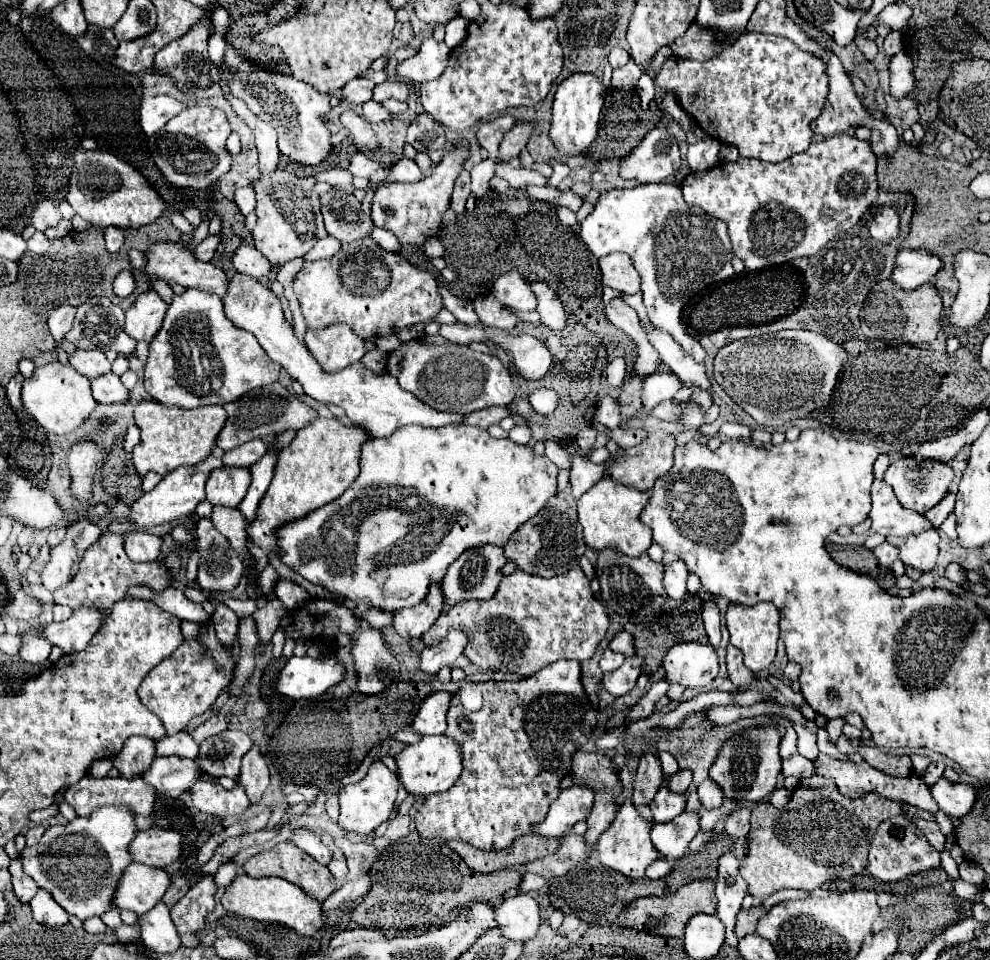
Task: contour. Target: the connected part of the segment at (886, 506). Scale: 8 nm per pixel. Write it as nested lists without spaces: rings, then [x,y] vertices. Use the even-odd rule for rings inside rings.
[[[874,479],[874,485],[872,485],[870,519],[872,519],[872,531],[884,537],[890,537],[890,535],[906,537],[906,535],[930,529],[928,519],[916,511],[904,509],[898,503],[892,487],[882,479]]]

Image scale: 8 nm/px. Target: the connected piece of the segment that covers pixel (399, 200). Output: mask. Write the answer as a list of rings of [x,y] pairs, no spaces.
[[[458,143],[456,149],[446,153],[442,161],[434,167],[434,171],[422,179],[420,183],[408,185],[408,183],[390,183],[376,191],[372,201],[372,221],[374,225],[392,231],[400,245],[416,245],[422,247],[428,237],[436,235],[440,229],[440,221],[450,207],[454,181],[464,165],[464,159],[468,157],[468,143]]]

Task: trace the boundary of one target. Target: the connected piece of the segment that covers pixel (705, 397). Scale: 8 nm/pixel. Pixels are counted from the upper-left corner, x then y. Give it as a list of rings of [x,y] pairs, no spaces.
[[[694,387],[694,391],[692,391],[692,395],[690,395],[690,401],[692,401],[692,403],[698,403],[698,407],[702,407],[702,409],[706,409],[706,411],[714,405],[712,393],[710,393],[710,391],[698,391],[696,387]]]

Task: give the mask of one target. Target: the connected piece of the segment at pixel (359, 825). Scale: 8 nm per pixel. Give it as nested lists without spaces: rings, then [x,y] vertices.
[[[382,761],[372,763],[368,775],[362,781],[348,785],[340,791],[340,817],[338,817],[340,829],[360,835],[370,835],[382,821],[390,817],[396,803],[396,791],[398,791],[396,773],[392,773]]]

